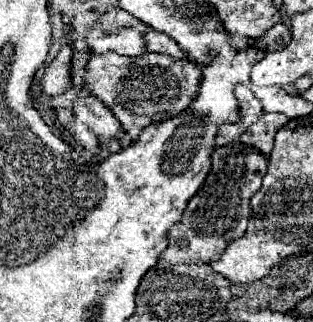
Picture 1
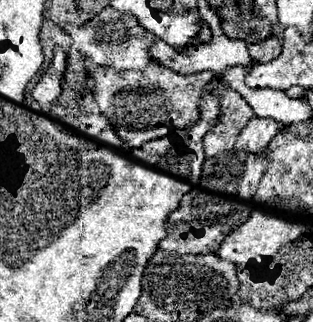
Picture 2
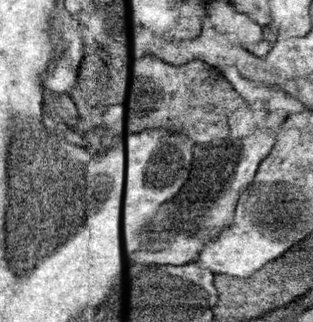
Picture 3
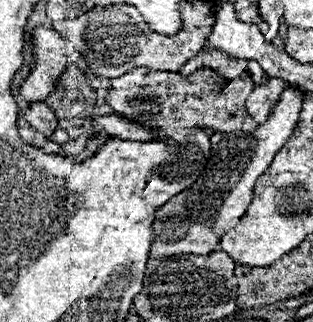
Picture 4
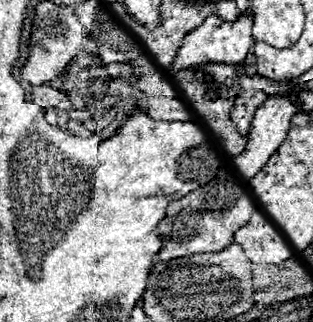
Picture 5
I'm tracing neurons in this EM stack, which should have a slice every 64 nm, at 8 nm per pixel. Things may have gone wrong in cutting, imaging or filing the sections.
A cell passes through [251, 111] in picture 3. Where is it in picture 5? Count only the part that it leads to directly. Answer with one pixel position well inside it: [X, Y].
[245, 103]

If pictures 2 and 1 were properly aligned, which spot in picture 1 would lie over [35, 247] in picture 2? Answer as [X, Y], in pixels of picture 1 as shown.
[31, 254]

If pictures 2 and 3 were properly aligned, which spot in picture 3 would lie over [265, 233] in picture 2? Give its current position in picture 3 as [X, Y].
[246, 248]

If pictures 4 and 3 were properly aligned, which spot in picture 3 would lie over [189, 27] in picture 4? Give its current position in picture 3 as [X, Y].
[180, 17]

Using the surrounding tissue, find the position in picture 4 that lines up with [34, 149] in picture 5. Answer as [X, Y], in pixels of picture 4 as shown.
[7, 169]

